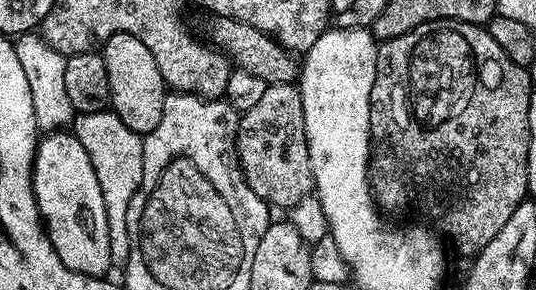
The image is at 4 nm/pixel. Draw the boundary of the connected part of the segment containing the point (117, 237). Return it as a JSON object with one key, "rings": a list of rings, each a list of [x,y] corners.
{"rings":[[[114,111],[76,114],[73,120],[73,134],[85,145],[89,161],[93,161],[93,173],[101,185],[101,197],[105,197],[105,217],[109,225],[109,249],[115,265],[126,264],[130,255],[129,229],[126,228],[129,201],[137,193],[143,176],[143,136],[133,133]]]}

